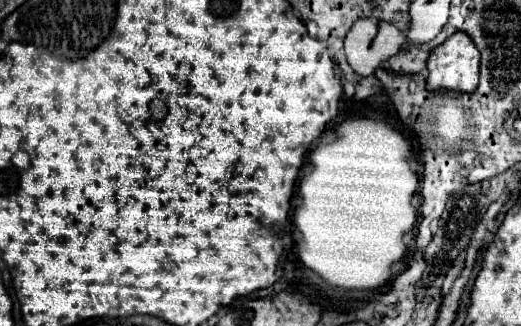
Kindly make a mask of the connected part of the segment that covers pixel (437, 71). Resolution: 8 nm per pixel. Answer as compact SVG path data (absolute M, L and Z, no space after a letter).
M458 31L430 53L428 71L426 87L430 91L452 89L470 93L478 87L480 53L468 35Z

